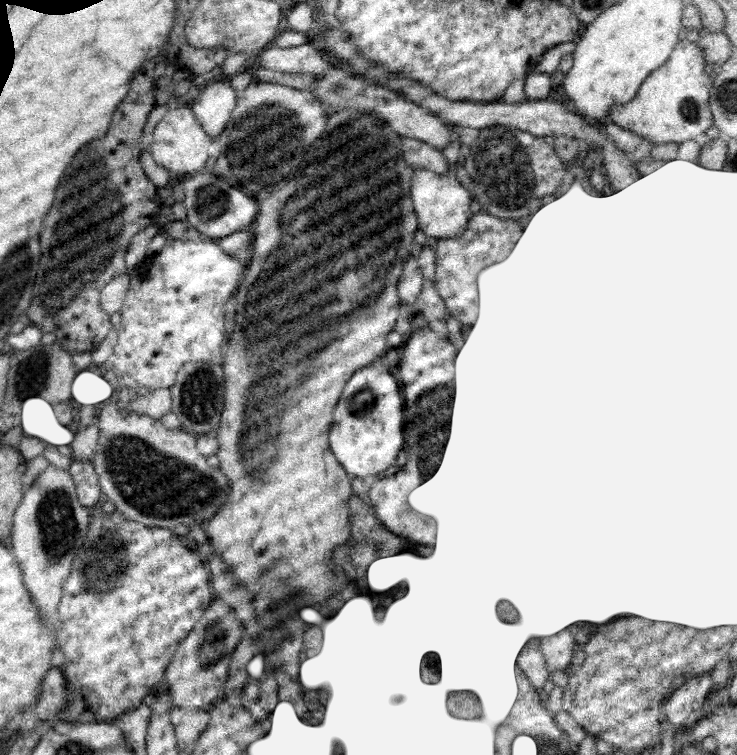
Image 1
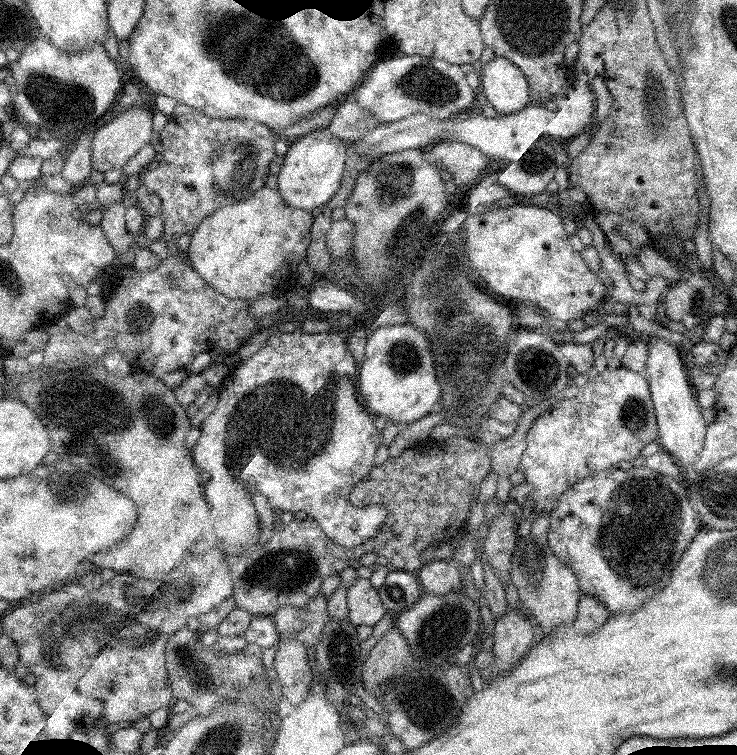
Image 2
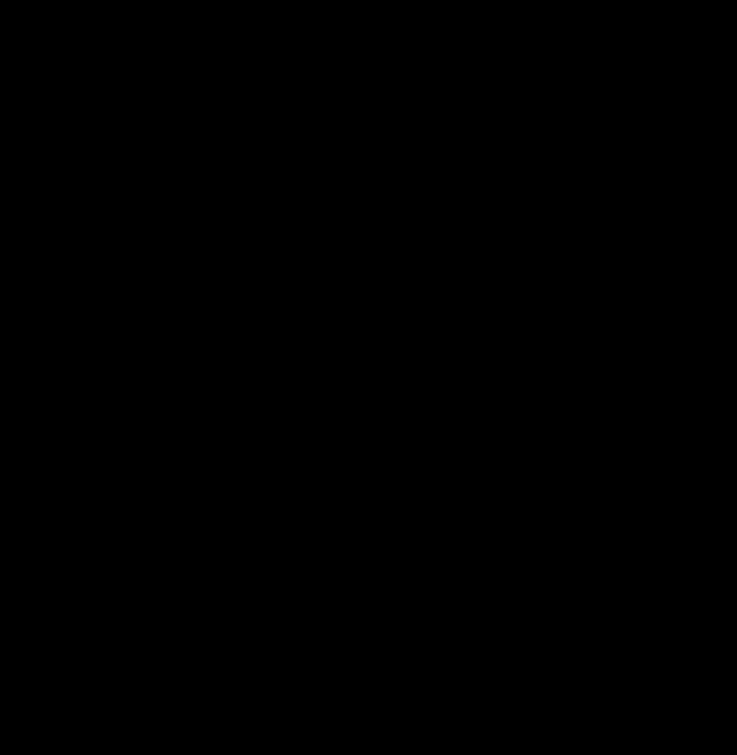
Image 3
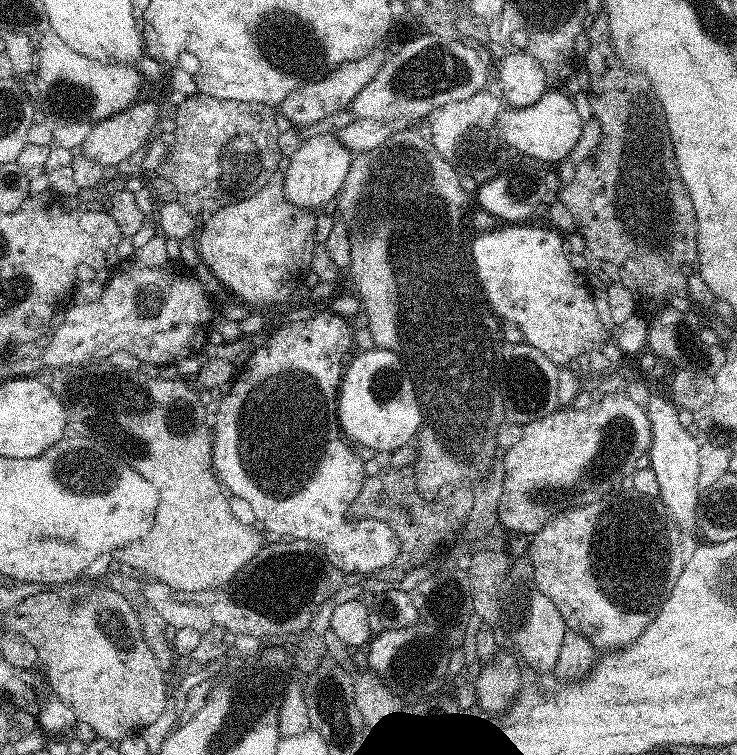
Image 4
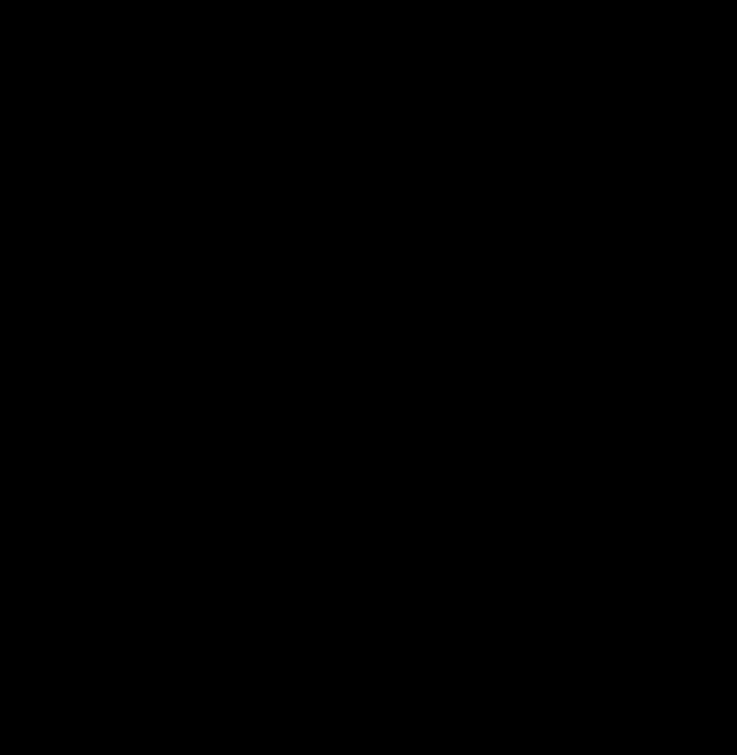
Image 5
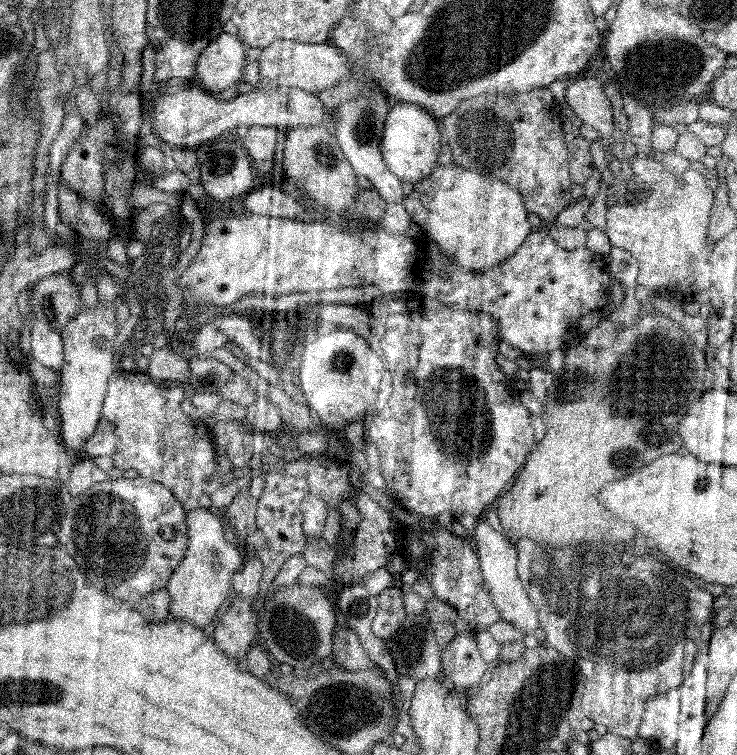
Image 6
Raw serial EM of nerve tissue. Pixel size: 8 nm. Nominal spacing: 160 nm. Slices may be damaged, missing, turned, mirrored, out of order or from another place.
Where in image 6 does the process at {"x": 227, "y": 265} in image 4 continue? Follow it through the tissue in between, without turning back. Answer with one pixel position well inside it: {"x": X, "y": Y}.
{"x": 477, "y": 221}

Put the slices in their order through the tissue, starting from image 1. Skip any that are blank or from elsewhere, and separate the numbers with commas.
1, 4, 2, 6

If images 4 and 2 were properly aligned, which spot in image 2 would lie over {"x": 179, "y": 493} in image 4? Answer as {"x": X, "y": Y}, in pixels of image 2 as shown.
{"x": 166, "y": 509}

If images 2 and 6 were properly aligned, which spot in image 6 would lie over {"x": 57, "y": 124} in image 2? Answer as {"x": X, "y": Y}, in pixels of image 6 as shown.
{"x": 666, "y": 108}

